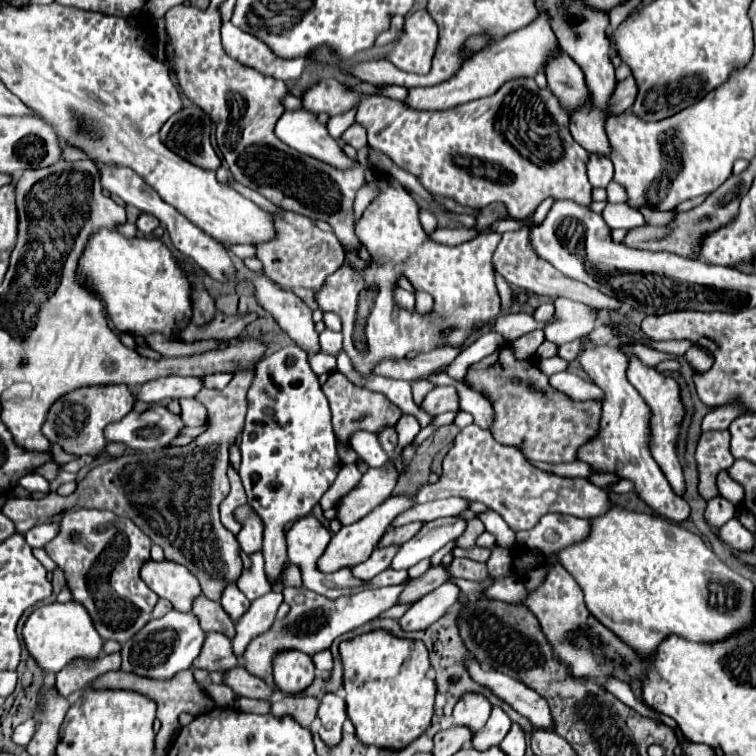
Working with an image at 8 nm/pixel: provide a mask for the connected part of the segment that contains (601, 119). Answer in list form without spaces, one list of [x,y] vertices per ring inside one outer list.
[[[597,107],[581,109],[581,113],[571,113],[571,135],[573,139],[597,155],[611,155],[611,145],[605,133],[605,115],[597,111]]]

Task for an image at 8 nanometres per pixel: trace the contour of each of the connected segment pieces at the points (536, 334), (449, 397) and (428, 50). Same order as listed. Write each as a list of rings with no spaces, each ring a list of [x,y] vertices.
[[[535,329],[515,341],[511,341],[511,347],[515,349],[515,357],[517,359],[527,359],[527,357],[535,357],[535,351],[537,347],[545,341],[543,337],[543,331],[541,329]]]
[[[435,387],[427,393],[423,403],[419,405],[429,417],[441,415],[445,411],[459,411],[459,397],[455,387]]]
[[[415,11],[405,19],[405,37],[395,43],[387,59],[401,71],[427,75],[431,71],[431,57],[437,45],[437,23],[431,15]]]

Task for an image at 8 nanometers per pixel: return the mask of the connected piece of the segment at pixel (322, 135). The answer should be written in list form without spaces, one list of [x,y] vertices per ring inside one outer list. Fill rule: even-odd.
[[[285,111],[277,121],[275,135],[295,151],[319,159],[339,171],[357,167],[357,161],[337,145],[337,141],[327,133],[327,127],[321,125],[317,115],[311,111]]]

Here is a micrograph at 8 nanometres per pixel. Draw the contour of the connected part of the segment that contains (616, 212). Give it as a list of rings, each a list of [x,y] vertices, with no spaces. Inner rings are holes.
[[[607,201],[605,209],[603,209],[603,219],[607,221],[607,225],[609,225],[611,229],[615,229],[615,227],[633,229],[633,227],[643,225],[643,215],[641,215],[641,211],[629,207],[627,203],[615,205],[615,203],[609,203],[609,201]]]

